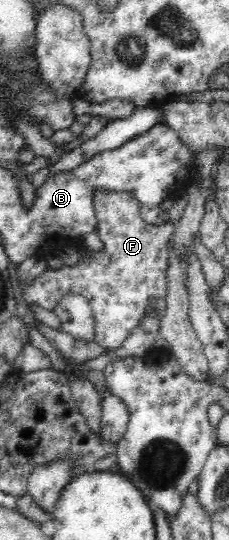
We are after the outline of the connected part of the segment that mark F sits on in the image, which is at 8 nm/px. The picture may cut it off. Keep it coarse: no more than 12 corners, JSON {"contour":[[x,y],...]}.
{"contour":[[99,187],[105,251],[17,287],[52,311],[82,295],[94,343],[121,348],[151,305],[163,315],[173,230]]}

